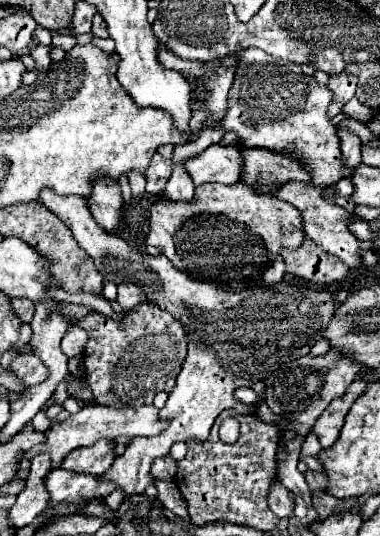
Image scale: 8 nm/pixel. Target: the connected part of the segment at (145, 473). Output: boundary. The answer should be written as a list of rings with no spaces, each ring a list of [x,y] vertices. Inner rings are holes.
[[[44,188],[38,202],[52,210],[52,214],[70,228],[78,246],[94,260],[98,272],[106,280],[114,284],[128,282],[140,286],[148,300],[170,312],[186,330],[188,356],[166,406],[160,410],[160,420],[166,422],[166,430],[156,438],[134,438],[126,452],[114,460],[112,468],[102,474],[104,480],[112,480],[118,488],[124,488],[126,498],[142,494],[144,488],[152,484],[152,460],[166,456],[174,442],[186,440],[188,436],[196,440],[208,438],[214,420],[224,408],[234,408],[240,414],[252,414],[252,406],[236,400],[234,390],[266,380],[280,364],[308,354],[324,336],[330,316],[338,308],[332,300],[332,292],[312,290],[308,286],[294,284],[298,280],[290,278],[278,284],[260,282],[240,294],[210,282],[194,280],[176,270],[164,254],[142,254],[130,248],[118,234],[110,234],[100,228],[86,206],[86,198],[58,196],[50,188]]]

